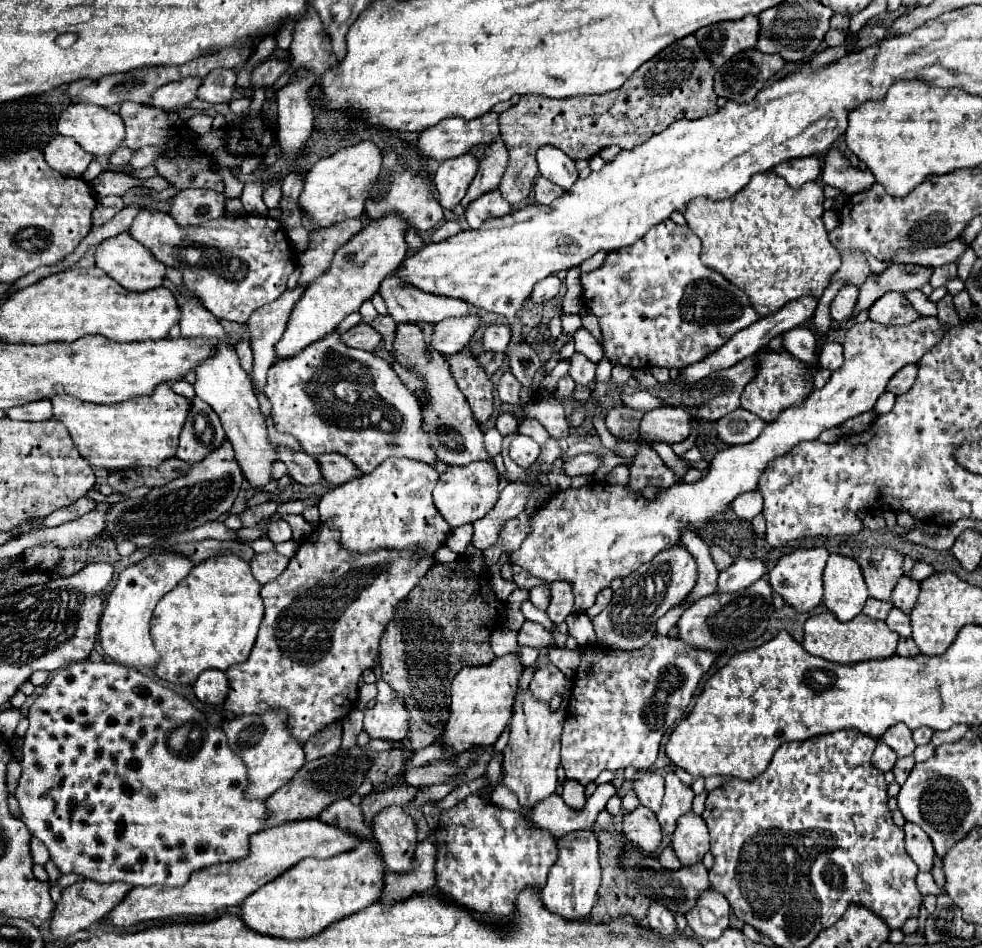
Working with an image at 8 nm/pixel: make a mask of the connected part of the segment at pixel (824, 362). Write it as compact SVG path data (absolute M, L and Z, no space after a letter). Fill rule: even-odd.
M826 341L824 343L824 349L820 353L820 367L822 369L838 369L844 361L844 355L842 355L842 345L840 343L832 343L832 341Z

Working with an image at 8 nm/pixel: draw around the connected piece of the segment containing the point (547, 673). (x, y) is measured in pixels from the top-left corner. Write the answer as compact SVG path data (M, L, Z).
M544 647L540 649L542 655L538 659L540 663L540 669L534 673L534 679L530 683L530 689L532 693L540 699L540 701L550 701L550 697L554 693L568 693L570 687L572 687L572 679L568 679L566 675L562 675L546 657L546 651L550 651L550 647Z

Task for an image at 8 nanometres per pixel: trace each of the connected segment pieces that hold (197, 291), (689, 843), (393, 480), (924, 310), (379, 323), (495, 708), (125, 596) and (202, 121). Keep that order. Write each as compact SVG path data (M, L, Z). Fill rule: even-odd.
M140 211L132 221L130 235L150 249L166 267L180 269L186 289L194 293L216 319L246 323L258 307L276 301L286 291L286 281L296 267L296 255L278 219L246 215L236 219L220 217L216 223L218 225L184 229L178 227L168 213ZM186 247L202 251L202 267L180 259L178 251Z
M688 811L682 819L678 819L678 827L672 835L672 849L684 867L702 861L710 850L710 838L709 829L700 815Z
M386 459L372 473L326 491L318 503L320 521L326 527L340 529L342 545L354 553L410 549L416 543L426 545L432 553L450 533L448 523L432 503L432 489L438 477L438 471L424 463Z
M910 291L904 293L904 297L914 305L914 309L918 313L922 313L924 317L934 317L936 315L936 303L932 303L922 291Z
M378 315L378 317L376 317L376 321L372 323L372 327L382 335L384 343L386 343L386 351L394 357L394 329L396 329L394 319L384 317L384 315Z
M506 655L494 659L490 665L482 667L464 667L452 681L452 703L450 703L450 719L442 731L442 747L450 753L470 751L474 747L490 747L506 729L512 717L514 693L518 689L518 681L522 677L524 667L516 655Z
M160 553L144 557L142 561L128 565L120 571L116 587L106 599L106 607L100 619L100 643L106 655L110 655L116 663L134 669L152 669L158 663L158 651L150 639L150 619L156 603L178 585L190 571L194 563L190 563L188 555L182 553Z
M194 115L188 121L188 129L194 135L206 135L206 133L212 131L212 117L208 117L208 115Z

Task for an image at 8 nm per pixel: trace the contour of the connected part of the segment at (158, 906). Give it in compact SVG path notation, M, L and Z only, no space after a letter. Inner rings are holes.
M306 819L306 821L284 823L278 827L268 827L250 837L250 855L242 861L218 863L218 865L194 871L182 887L158 887L158 885L134 887L124 897L124 901L118 907L114 907L110 915L106 915L106 923L112 923L114 927L130 927L142 921L168 919L176 915L212 915L220 909L240 905L256 889L274 881L278 875L288 871L292 865L296 865L304 857L330 859L334 855L350 851L350 847L354 849L358 843L360 839L356 835L350 835L334 825L326 825L318 819Z

